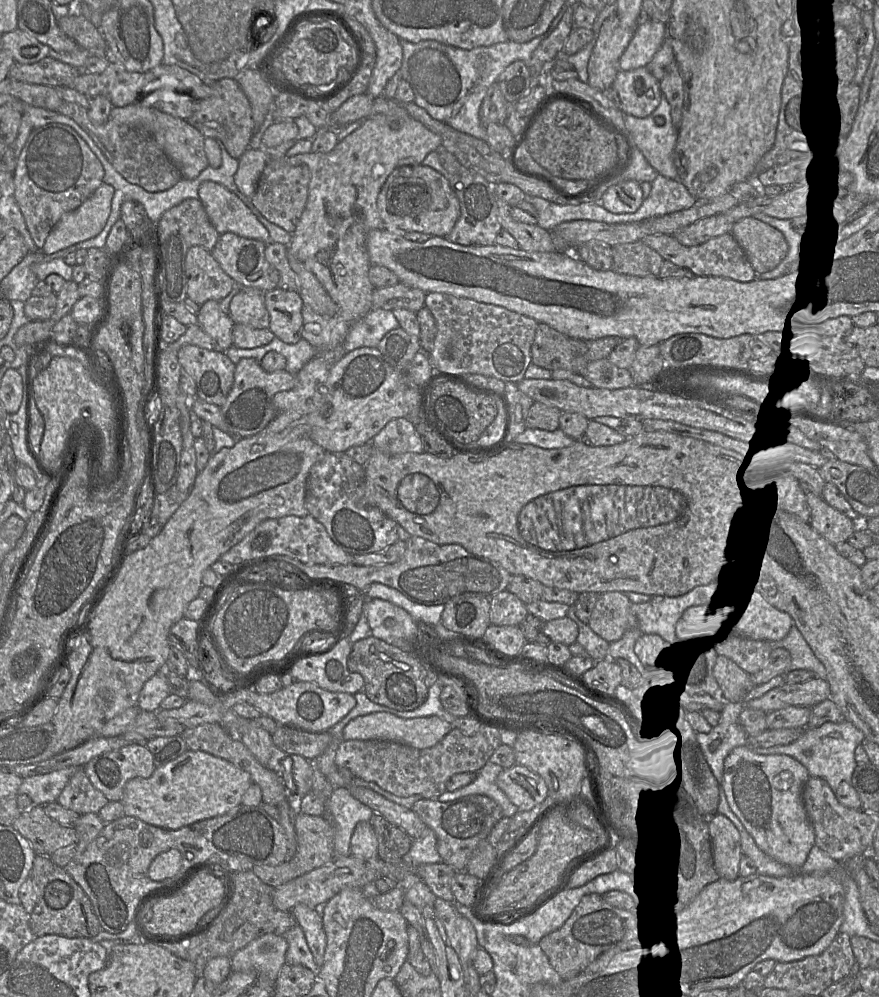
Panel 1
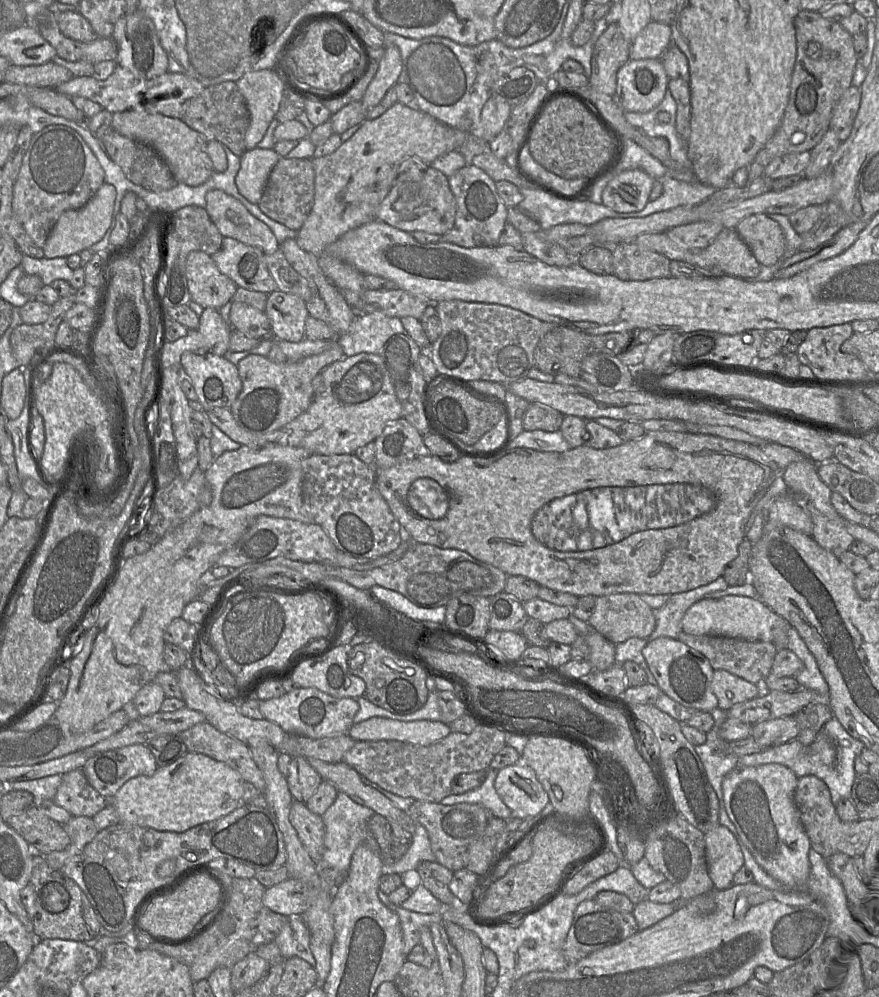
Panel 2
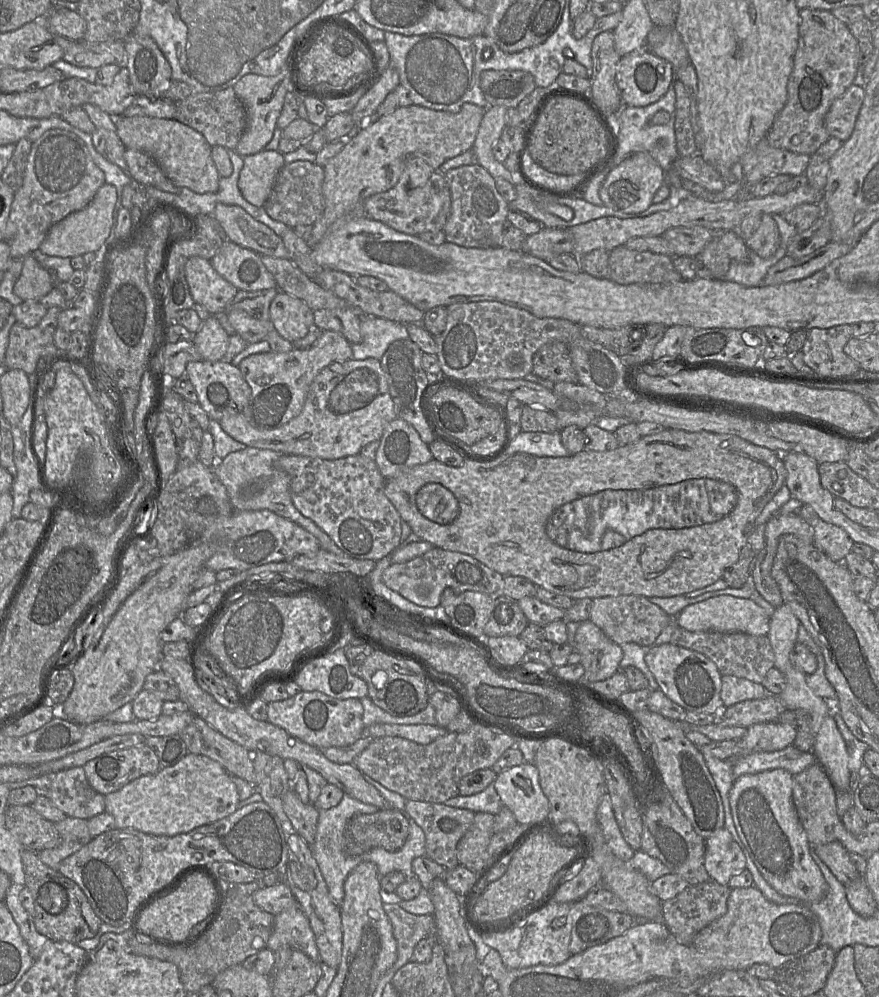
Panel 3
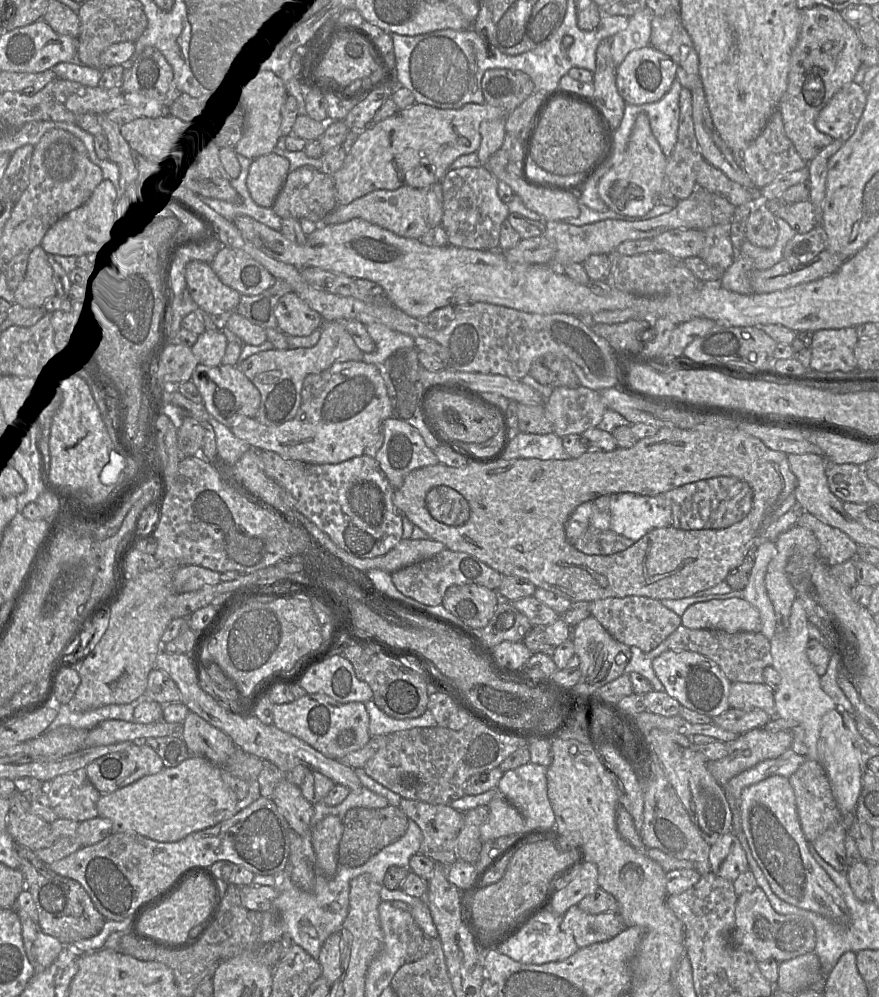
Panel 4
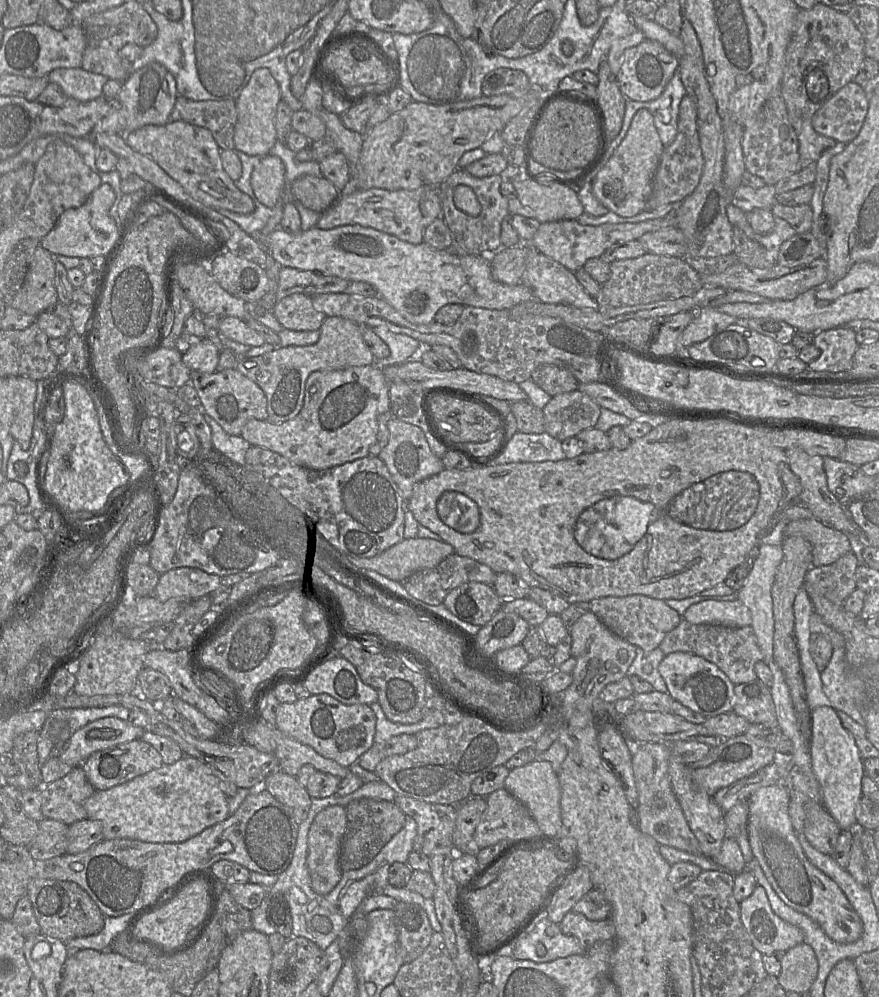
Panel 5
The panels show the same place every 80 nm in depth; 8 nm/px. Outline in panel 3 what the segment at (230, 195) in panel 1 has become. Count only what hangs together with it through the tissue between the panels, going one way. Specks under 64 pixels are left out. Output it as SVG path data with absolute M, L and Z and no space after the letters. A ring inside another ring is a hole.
M217 203L212 214L228 240L259 255L288 259L282 237L255 220L242 207Z

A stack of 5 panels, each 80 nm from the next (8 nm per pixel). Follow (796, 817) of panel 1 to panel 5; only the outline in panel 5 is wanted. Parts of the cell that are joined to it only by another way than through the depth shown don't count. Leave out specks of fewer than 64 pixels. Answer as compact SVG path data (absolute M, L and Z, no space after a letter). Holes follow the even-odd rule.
M783 783L761 787L750 795L748 837L754 855L780 899L816 922L835 942L848 944L863 933L863 923L841 888L806 857L789 815L790 792Z

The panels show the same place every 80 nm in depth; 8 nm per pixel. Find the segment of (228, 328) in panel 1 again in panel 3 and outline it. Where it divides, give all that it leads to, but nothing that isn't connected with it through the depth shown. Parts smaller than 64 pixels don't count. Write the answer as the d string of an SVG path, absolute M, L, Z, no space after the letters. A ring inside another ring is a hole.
M210 316L202 322L192 342L203 360L216 362L223 359L228 347L229 336L218 319Z

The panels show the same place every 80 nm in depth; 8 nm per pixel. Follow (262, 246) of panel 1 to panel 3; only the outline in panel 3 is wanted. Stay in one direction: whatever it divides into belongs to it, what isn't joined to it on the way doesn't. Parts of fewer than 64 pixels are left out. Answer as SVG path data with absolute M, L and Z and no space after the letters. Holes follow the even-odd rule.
M230 240L223 242L210 261L214 269L238 290L253 292L277 286L258 253Z

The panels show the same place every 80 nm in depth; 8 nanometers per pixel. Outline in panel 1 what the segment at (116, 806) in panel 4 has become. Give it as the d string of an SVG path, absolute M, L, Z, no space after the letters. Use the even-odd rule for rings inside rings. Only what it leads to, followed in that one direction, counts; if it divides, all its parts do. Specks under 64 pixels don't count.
M188 749L174 760L157 767L151 777L129 780L124 787L121 803L126 816L160 828L177 830L223 815L239 806L252 783L248 772L229 761L204 751Z

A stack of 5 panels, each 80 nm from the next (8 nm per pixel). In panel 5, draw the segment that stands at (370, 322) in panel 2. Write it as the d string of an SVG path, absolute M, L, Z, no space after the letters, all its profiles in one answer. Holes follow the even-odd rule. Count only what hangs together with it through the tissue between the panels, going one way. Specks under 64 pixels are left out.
M374 327L372 329L390 349L390 355L387 358L375 360L372 365L385 367L402 364L417 357L424 348L418 340L408 335L394 333L385 327Z

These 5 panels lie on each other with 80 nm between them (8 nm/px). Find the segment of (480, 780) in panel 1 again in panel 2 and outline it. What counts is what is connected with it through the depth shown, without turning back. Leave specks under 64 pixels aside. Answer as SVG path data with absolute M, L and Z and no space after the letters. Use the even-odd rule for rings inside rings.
M489 767L485 781L478 788L463 794L451 794L440 803L443 805L458 803L482 805L492 816L509 820L512 818L512 812L497 794L494 786L498 771Z

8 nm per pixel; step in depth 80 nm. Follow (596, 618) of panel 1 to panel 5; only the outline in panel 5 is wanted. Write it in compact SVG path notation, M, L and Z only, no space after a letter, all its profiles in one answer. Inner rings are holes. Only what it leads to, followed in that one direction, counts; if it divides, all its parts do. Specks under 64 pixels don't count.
M629 595L624 597L602 597L590 603L591 612L615 635L650 653L657 648L665 636L676 628L682 617L668 606L664 600L645 595Z

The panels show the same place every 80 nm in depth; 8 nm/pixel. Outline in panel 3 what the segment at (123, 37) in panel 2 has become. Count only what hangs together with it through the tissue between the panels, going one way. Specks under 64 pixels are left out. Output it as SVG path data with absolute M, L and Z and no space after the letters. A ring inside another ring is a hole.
M133 32L124 40L124 45L135 95L164 98L164 90L172 81L172 68L155 40Z

